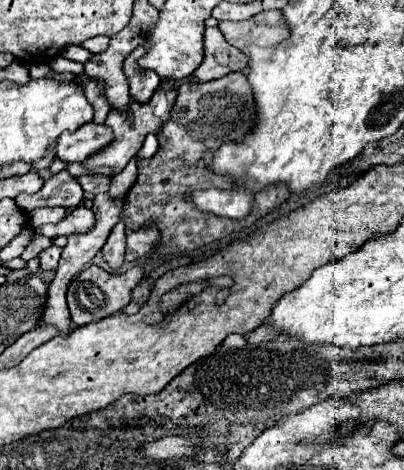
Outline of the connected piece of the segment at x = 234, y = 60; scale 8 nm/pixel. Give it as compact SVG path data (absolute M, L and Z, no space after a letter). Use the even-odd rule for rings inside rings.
M217 26L205 28L205 58L201 66L193 72L199 82L209 82L215 78L223 78L229 72L237 72L247 68L247 56L235 50L221 34Z

